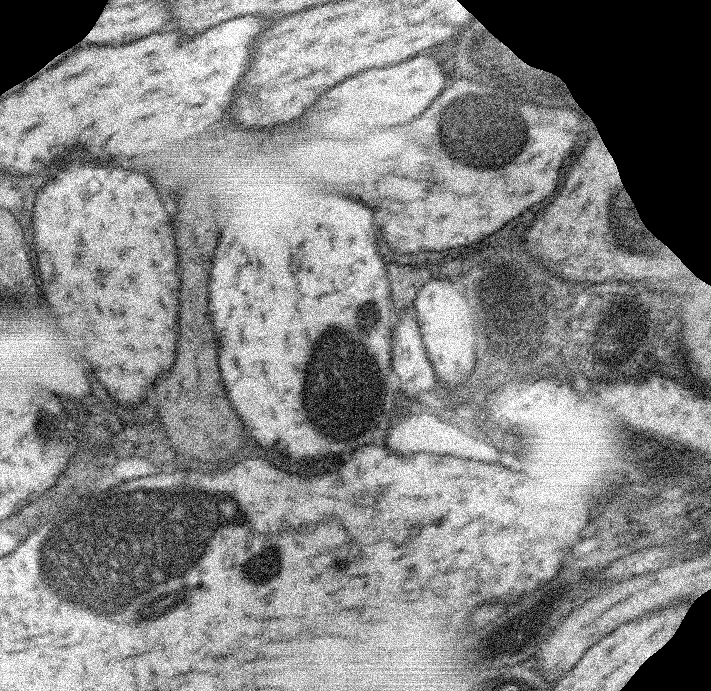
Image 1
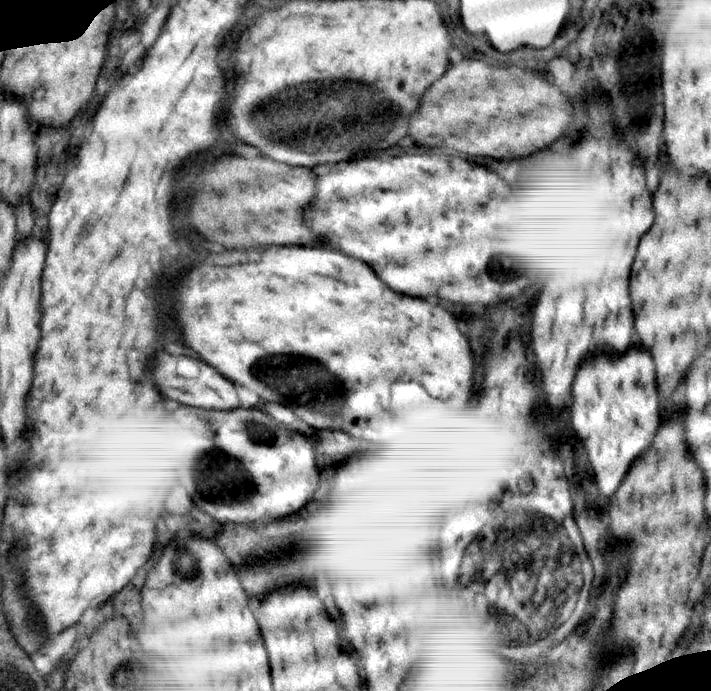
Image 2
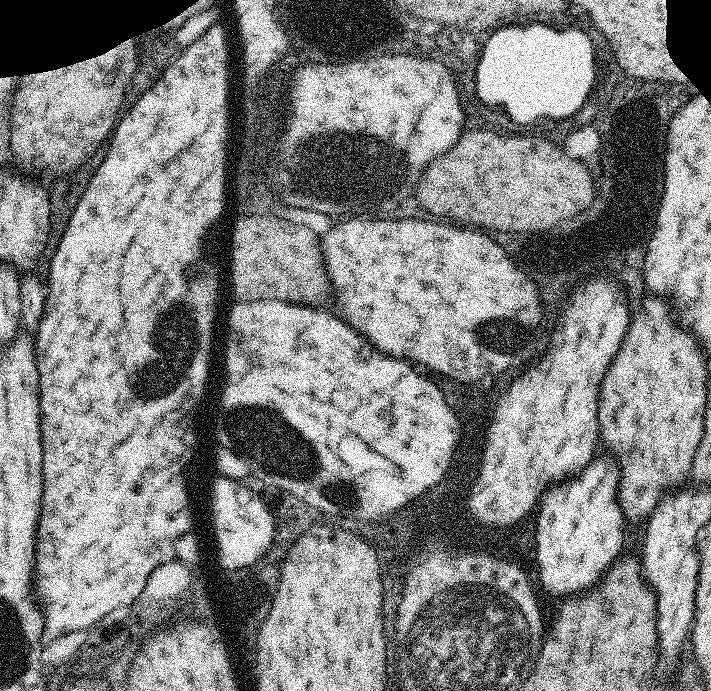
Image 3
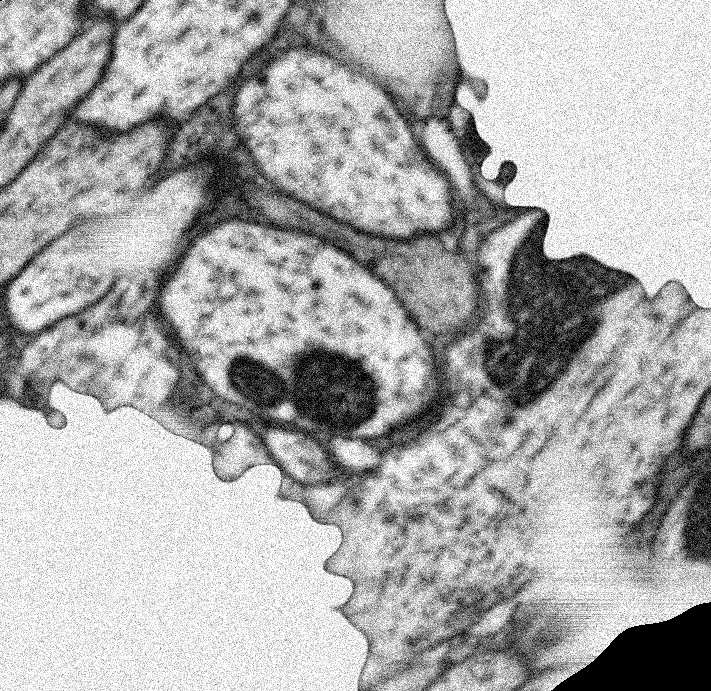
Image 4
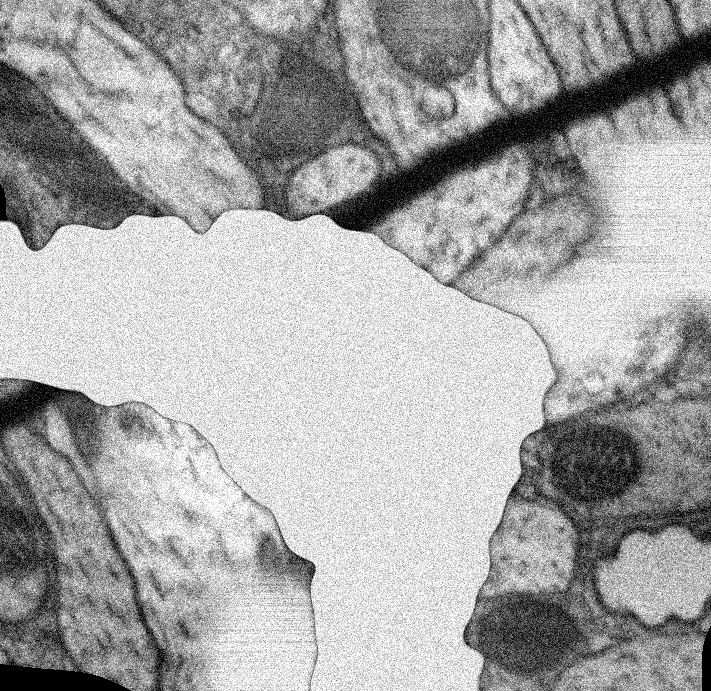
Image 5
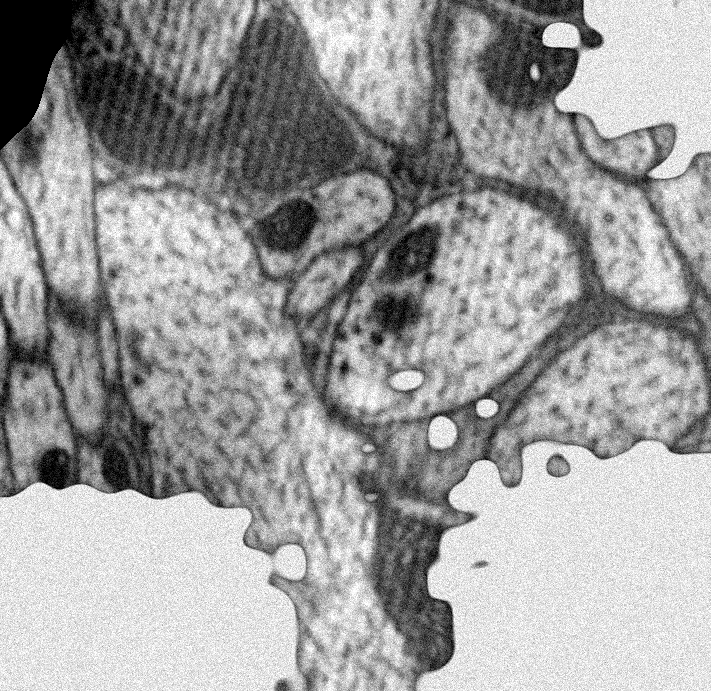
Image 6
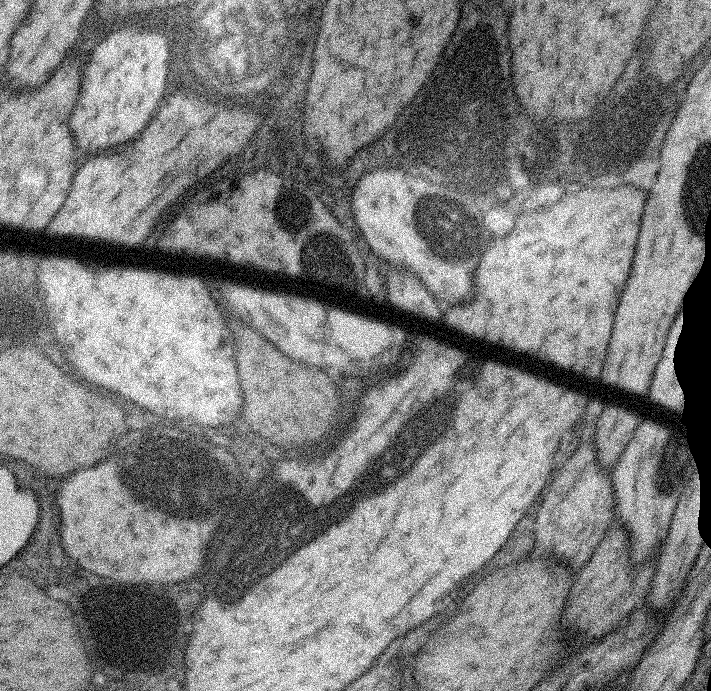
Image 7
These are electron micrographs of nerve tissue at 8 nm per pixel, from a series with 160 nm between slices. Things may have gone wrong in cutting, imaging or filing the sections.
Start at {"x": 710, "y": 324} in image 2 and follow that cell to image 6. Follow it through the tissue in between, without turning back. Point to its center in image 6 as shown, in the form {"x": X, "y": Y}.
{"x": 703, "y": 181}

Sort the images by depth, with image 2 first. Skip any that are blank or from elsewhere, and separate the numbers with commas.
2, 3, 7, 6, 4, 1, 5

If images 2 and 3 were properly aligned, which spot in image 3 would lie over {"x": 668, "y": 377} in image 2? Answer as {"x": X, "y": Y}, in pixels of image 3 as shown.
{"x": 647, "y": 455}

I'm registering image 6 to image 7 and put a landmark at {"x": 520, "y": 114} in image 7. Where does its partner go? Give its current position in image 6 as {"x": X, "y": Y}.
{"x": 233, "y": 117}

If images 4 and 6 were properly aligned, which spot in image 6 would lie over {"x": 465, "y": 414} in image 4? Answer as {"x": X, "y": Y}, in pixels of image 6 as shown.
{"x": 329, "y": 420}

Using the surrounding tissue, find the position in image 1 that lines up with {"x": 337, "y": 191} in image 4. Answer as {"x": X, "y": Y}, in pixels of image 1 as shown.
{"x": 160, "y": 315}

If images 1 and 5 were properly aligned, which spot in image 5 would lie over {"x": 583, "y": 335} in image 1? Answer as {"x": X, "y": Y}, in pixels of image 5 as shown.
{"x": 214, "y": 85}

